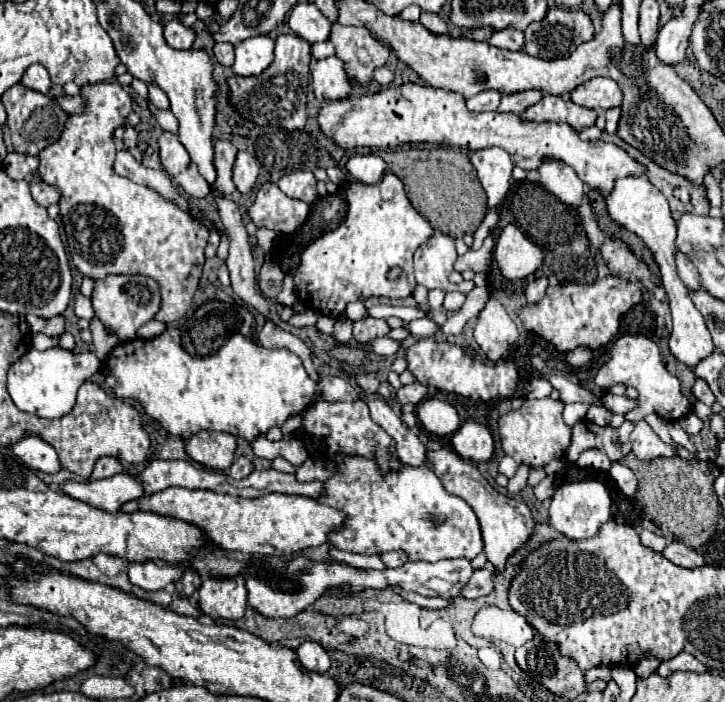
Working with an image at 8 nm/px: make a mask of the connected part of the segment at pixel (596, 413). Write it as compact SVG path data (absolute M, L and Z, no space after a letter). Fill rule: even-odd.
M591 406L589 412L587 412L587 420L593 422L593 424L599 424L599 426L607 426L611 416L613 414L605 406Z

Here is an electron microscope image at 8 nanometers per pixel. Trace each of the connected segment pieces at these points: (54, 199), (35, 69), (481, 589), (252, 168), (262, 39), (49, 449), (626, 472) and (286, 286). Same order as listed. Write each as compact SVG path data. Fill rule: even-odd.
M33 182L33 184L31 184L31 196L33 196L33 200L35 200L39 206L43 206L43 208L59 202L59 192L57 192L57 188L53 188L53 186L45 184L45 182Z
M33 64L25 70L23 78L21 78L21 84L31 88L31 90L37 90L41 94L47 94L49 88L51 88L51 80L49 80L49 72L45 66L41 64Z
M487 562L483 568L473 570L461 596L479 598L479 596L487 596L491 590L493 590L493 566L491 566L491 562Z
M239 152L237 162L233 166L233 182L237 190L241 194L247 194L255 186L257 176L259 176L259 162L251 154Z
M255 36L243 40L235 48L233 72L237 76L257 76L273 62L275 40L269 36Z
M27 436L27 438L19 440L17 444L13 444L11 450L29 468L35 468L35 470L41 470L47 474L55 474L61 470L61 462L59 462L55 448L51 444L47 444L43 438Z
M613 462L611 470L609 470L609 476L617 482L617 486L621 488L621 492L625 496L633 496L635 494L635 488L637 488L637 480L633 476L633 472L629 468L625 468L621 462Z
M285 276L285 282L283 282L283 286L281 286L281 292L279 292L279 296L277 296L277 302L285 304L285 306L291 306L295 300L297 300L297 296L295 296L293 278L291 278L291 276Z

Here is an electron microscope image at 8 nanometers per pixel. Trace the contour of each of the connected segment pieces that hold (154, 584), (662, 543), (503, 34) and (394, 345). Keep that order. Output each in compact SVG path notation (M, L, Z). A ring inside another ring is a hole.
M133 562L129 566L129 582L143 590L161 590L181 578L181 570L165 562Z
M643 530L641 532L641 544L655 550L655 552L661 552L665 546L667 546L667 540L659 534L659 532L651 532L651 530Z
M499 30L493 32L493 36L487 40L495 48L505 48L505 50L521 50L523 48L523 32L521 30Z
M377 338L373 340L373 352L381 354L381 356L393 356L399 348L401 348L401 340L393 340L393 338Z

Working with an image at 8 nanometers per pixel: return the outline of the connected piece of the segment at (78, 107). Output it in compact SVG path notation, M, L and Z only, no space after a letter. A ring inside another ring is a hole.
M59 96L55 100L59 102L59 106L67 114L79 114L79 112L83 112L83 100L79 96Z

